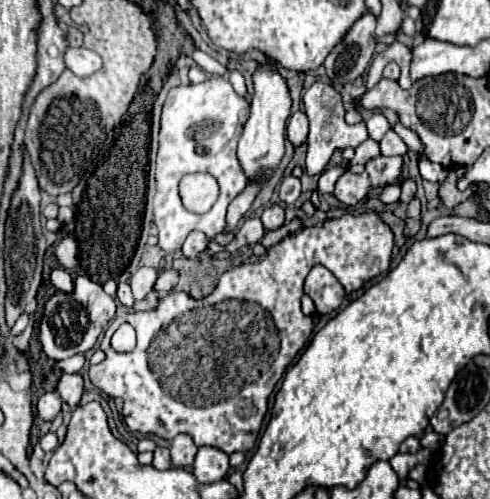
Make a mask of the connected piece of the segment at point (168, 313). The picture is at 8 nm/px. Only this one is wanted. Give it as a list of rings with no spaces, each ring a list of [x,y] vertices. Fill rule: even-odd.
[[[344,214],[338,220],[326,220],[322,228],[304,228],[304,232],[300,232],[298,236],[286,238],[280,244],[268,248],[262,260],[244,262],[224,272],[214,292],[208,294],[204,300],[194,300],[184,292],[172,292],[160,302],[156,310],[130,310],[114,318],[100,342],[106,360],[96,366],[90,366],[90,380],[106,396],[124,398],[122,416],[132,432],[140,432],[144,436],[156,434],[164,440],[172,440],[178,434],[188,434],[192,436],[196,446],[214,446],[226,454],[248,452],[258,440],[258,432],[268,410],[268,398],[276,382],[282,378],[282,374],[294,360],[294,352],[300,352],[304,348],[314,328],[315,321],[312,316],[302,314],[300,310],[300,296],[304,294],[302,284],[306,286],[306,294],[310,294],[316,312],[320,316],[330,314],[342,304],[346,293],[360,290],[368,280],[390,268],[392,246],[394,236],[376,214]],[[124,322],[132,324],[138,336],[136,348],[128,354],[116,352],[110,346],[112,332]]]

